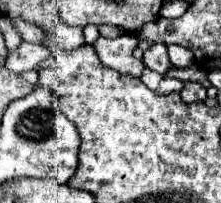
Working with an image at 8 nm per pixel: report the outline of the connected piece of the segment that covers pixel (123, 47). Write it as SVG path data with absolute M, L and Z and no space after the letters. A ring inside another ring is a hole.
M122 34L114 40L100 36L98 42L94 42L94 48L104 66L122 70L126 74L134 74L140 78L144 64L142 64L142 60L134 58L136 46L138 46L138 38L132 34Z

